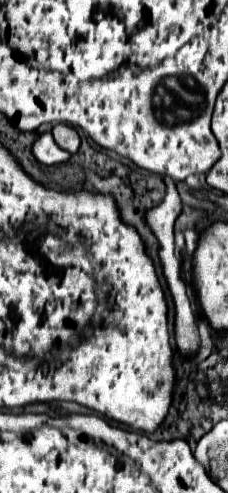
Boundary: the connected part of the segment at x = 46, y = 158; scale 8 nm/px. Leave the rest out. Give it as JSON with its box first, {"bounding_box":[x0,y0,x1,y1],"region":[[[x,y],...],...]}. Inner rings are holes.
{"bounding_box":[32,132,70,166],"region":[[[42,132],[38,136],[38,140],[32,144],[32,154],[38,162],[42,162],[46,166],[60,164],[70,158],[68,152],[62,152],[62,148],[58,148],[58,144],[54,144],[54,138],[50,136],[50,132]]]}

